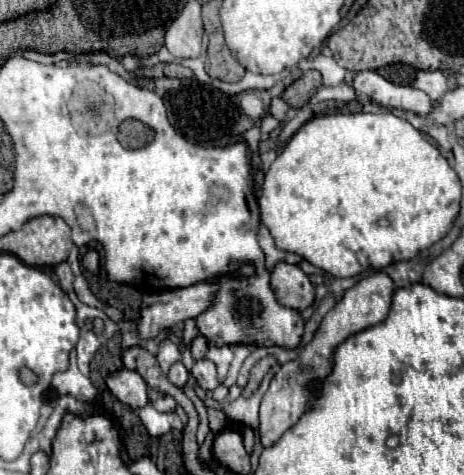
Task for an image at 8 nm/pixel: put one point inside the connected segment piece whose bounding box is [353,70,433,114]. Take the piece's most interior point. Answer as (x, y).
(377, 89)

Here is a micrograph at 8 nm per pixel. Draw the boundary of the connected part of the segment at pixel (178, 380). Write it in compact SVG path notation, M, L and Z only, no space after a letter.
M175 362L175 364L171 366L171 370L169 370L169 382L175 384L177 388L183 388L183 386L187 384L187 380L189 380L187 368L183 366L183 362Z

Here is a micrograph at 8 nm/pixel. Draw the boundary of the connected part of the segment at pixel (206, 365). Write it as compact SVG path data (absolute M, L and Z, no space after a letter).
M207 358L197 360L197 362L193 364L191 376L193 376L193 378L197 380L197 384L199 384L203 390L207 390L207 392L211 392L211 390L215 390L215 388L219 386L217 368L215 368L215 364L213 364L211 360L207 360Z

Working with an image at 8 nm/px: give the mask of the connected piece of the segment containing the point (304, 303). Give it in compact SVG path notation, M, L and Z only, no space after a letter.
M279 262L270 273L270 284L277 302L287 308L305 310L315 300L313 284L298 265Z

